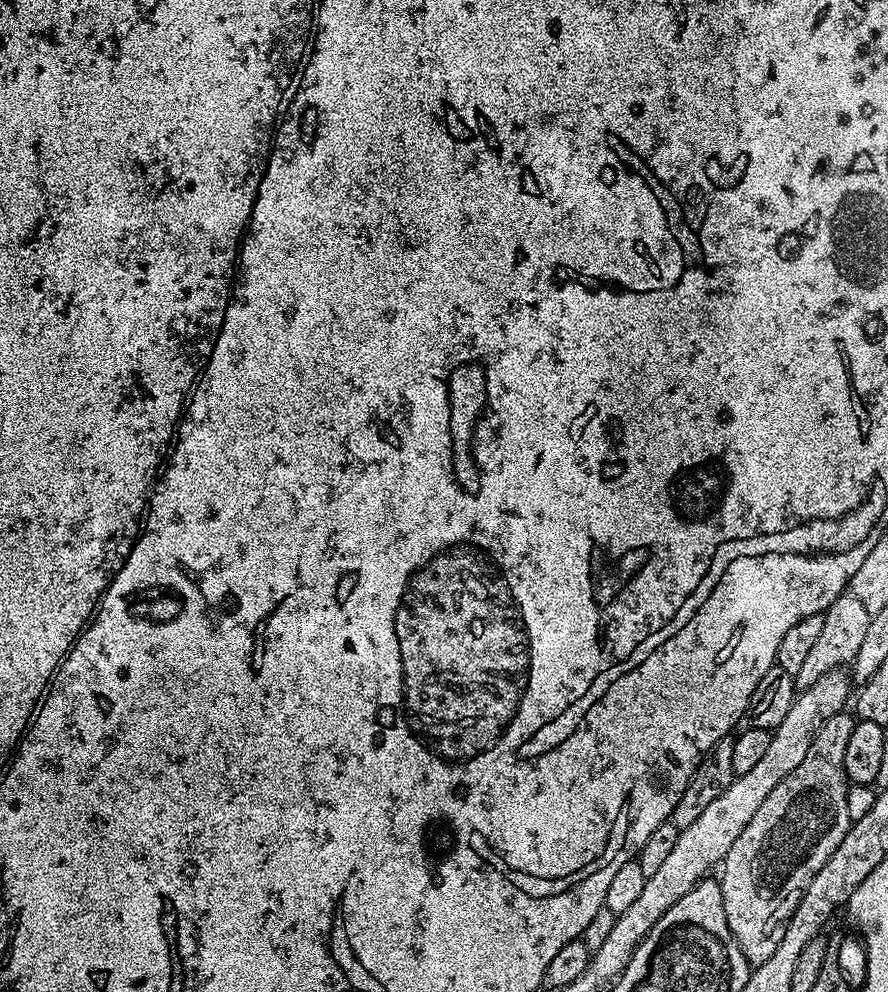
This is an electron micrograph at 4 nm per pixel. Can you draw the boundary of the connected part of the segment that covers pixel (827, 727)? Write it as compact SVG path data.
M845 710L836 712L821 726L818 734L814 734L814 742L810 742L810 750L806 750L802 763L794 770L790 770L790 774L786 774L786 778L782 778L778 782L778 786L774 786L774 790L770 790L770 794L766 794L766 802L762 802L762 806L758 806L758 810L754 810L754 818L750 818L750 822L746 822L742 834L738 834L738 838L734 838L734 846L730 846L730 850L724 855L722 861L724 873L719 873L718 879L722 890L722 902L726 906L726 922L734 934L742 954L748 959L749 965L755 966L766 962L766 958L770 958L770 954L774 954L778 942L782 942L782 934L786 934L786 926L790 922L794 910L798 910L798 902L802 902L802 894L806 890L806 886L810 886L810 882L814 882L814 874L818 874L818 870L822 870L822 866L826 866L830 854L834 854L834 850L838 850L838 842L842 842L842 838L846 838L848 829L852 826L853 820L850 818L846 806L846 794L850 783L846 774L846 745L850 733L854 731L856 721L857 717L851 711Z

